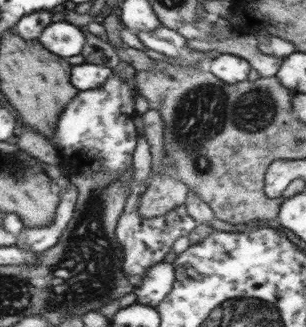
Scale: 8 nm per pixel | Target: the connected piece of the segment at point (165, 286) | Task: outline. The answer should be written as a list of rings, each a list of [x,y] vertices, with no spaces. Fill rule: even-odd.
[[[163,261],[151,266],[139,286],[134,286],[134,293],[137,295],[135,302],[156,307],[169,294],[174,280],[174,268],[171,263]]]

